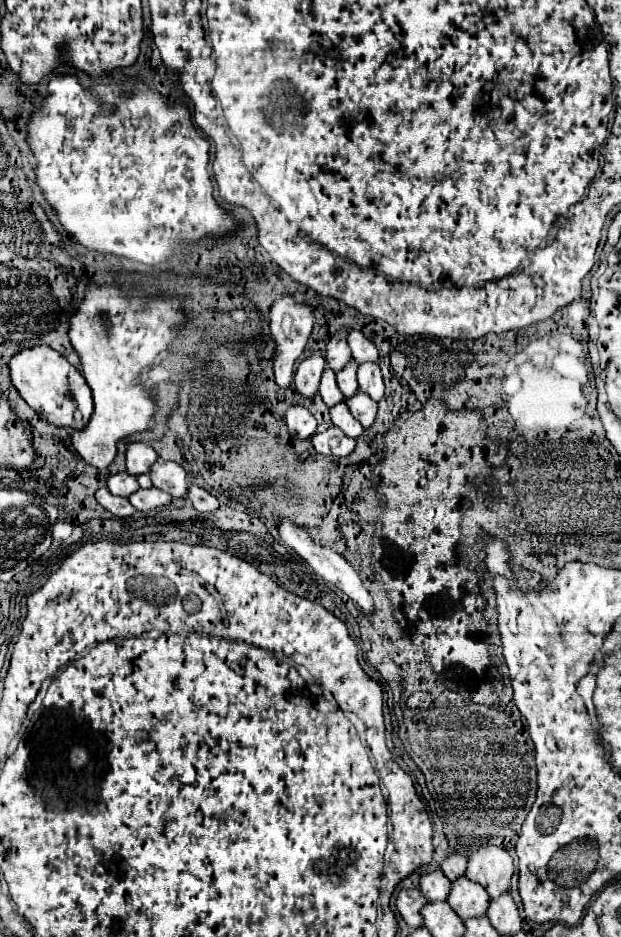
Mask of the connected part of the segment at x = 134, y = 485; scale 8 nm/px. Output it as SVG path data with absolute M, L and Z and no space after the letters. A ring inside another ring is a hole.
M123 471L123 473L115 473L115 475L107 477L107 489L113 495L129 497L131 493L135 493L139 489L139 483L137 483L137 477L133 477L127 471Z

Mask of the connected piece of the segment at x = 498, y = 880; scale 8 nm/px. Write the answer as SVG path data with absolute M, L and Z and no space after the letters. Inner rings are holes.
M483 845L469 855L467 879L485 887L491 899L497 899L501 893L509 891L513 875L511 855L495 845Z

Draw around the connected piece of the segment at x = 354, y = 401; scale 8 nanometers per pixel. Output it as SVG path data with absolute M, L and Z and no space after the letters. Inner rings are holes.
M357 391L353 397L345 399L351 415L365 427L369 429L375 421L375 415L377 415L377 403L363 391Z

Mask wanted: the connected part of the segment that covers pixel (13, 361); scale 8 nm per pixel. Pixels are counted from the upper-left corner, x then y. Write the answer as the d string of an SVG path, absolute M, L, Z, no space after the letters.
M35 345L29 349L21 349L9 359L11 383L19 391L19 395L51 425L83 429L93 413L93 399L87 381L81 371L77 371L61 353L51 349L49 345Z

